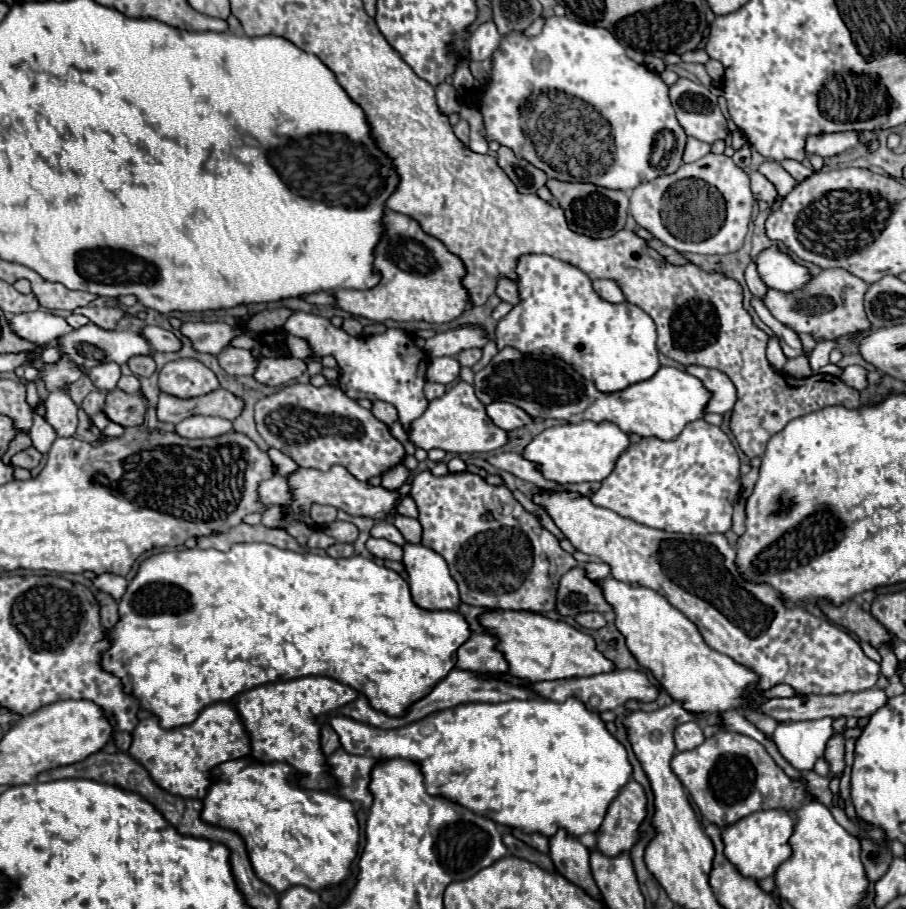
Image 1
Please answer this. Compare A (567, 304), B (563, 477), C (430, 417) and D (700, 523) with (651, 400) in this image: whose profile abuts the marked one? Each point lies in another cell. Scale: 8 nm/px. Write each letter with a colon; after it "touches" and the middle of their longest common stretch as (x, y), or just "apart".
A: touches (579, 373)
B: touches (599, 423)
C: touches (476, 396)
D: touches (672, 439)

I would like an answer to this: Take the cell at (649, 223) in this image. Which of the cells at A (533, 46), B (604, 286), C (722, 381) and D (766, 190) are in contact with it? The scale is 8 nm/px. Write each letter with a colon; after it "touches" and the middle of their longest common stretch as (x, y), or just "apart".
A: touches (655, 177)
B: apart
C: apart
D: touches (750, 188)

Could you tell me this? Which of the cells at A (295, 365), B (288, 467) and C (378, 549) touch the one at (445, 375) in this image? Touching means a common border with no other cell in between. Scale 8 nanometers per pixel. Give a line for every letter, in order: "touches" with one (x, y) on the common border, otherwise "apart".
A: apart
B: apart
C: apart

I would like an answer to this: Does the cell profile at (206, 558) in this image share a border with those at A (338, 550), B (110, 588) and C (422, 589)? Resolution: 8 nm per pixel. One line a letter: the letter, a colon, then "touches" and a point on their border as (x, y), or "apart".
A: touches (337, 557)
B: touches (124, 592)
C: touches (423, 607)

